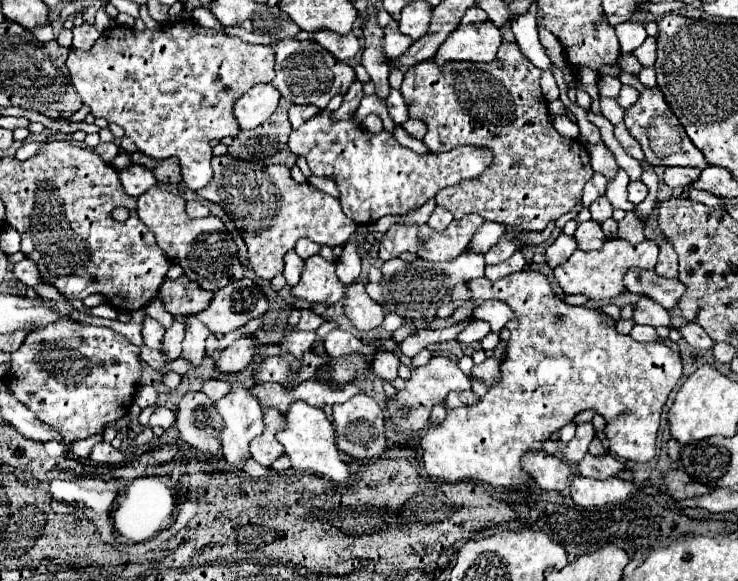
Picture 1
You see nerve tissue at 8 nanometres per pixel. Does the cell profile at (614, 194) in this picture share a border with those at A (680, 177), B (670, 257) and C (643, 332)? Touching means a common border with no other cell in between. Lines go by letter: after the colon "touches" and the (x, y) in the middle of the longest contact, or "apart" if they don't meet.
A: apart
B: apart
C: apart

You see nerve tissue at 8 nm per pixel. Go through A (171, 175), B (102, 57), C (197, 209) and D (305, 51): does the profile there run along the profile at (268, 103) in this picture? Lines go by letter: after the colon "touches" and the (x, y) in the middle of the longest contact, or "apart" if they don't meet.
A: apart
B: touches (240, 97)
C: apart
D: touches (276, 89)

